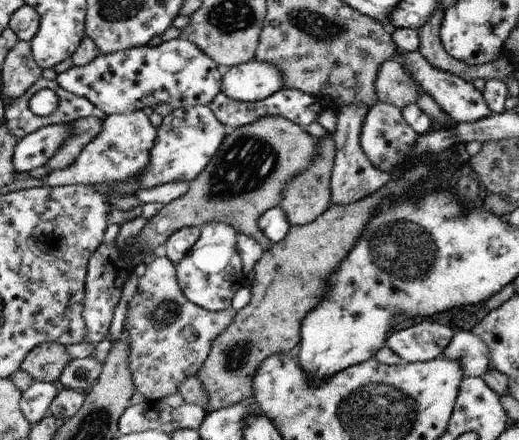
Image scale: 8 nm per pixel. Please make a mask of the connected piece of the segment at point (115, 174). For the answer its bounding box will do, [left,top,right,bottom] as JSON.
[43,110,157,186]

